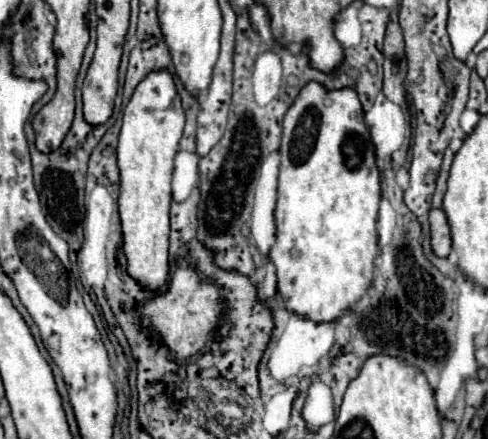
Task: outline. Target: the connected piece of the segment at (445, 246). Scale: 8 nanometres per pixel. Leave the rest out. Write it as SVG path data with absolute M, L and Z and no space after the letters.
M442 209L430 211L430 229L432 229L432 251L436 257L448 257L452 249L452 237L450 227L446 221L446 215Z

